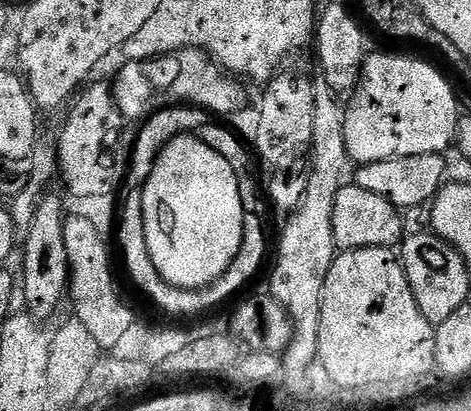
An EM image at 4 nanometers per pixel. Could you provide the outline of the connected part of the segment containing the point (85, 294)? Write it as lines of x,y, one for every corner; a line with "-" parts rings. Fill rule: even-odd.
74,216
65,221
64,246
70,263
70,283
68,300
74,303
73,314
83,324
89,339
99,348
117,349
120,338
127,333
136,316
130,313
128,305
122,301
118,288
114,285
114,276
110,273
110,252
98,233
98,228
82,216

